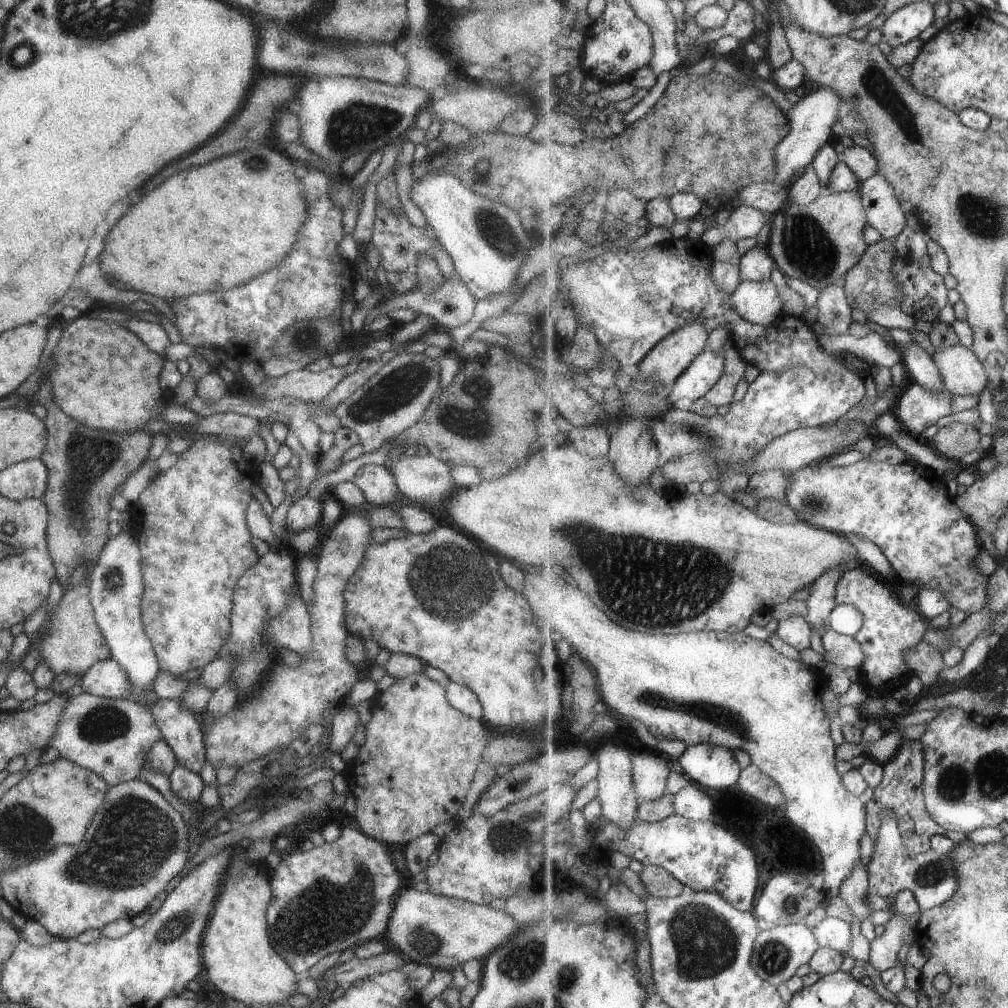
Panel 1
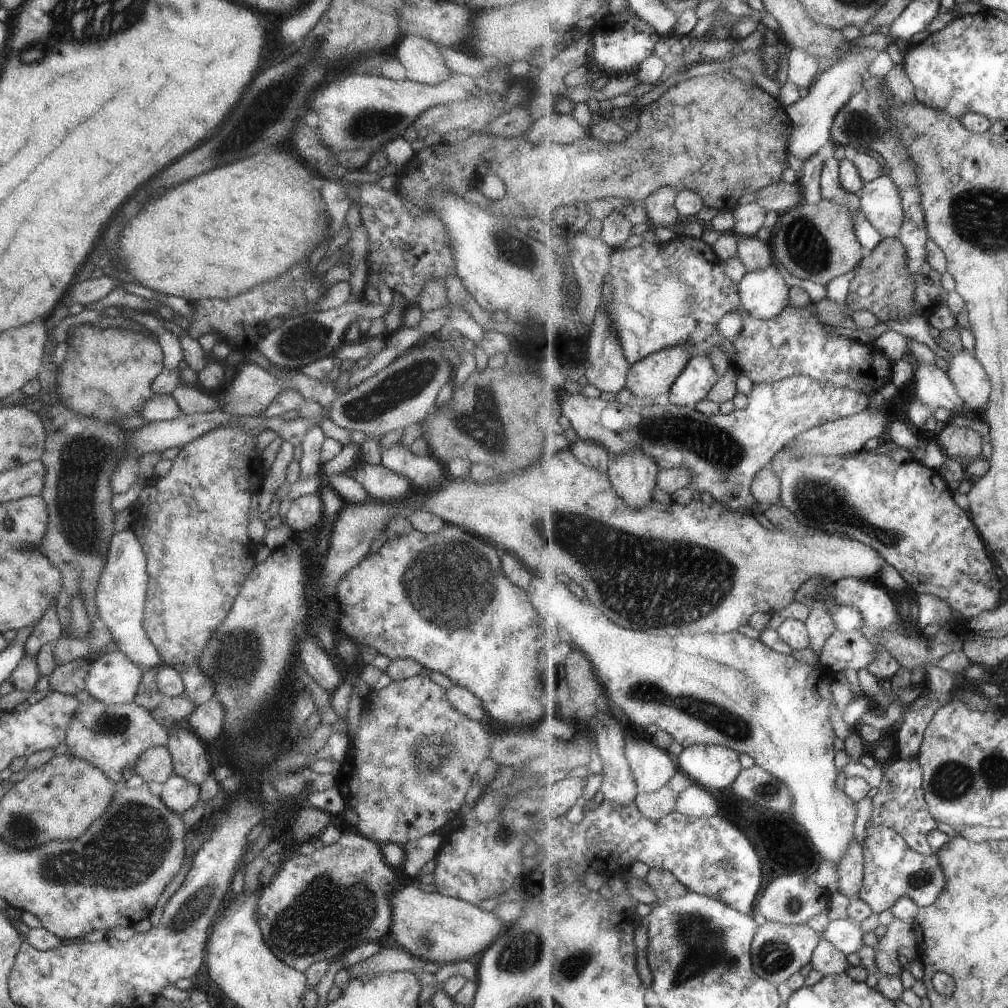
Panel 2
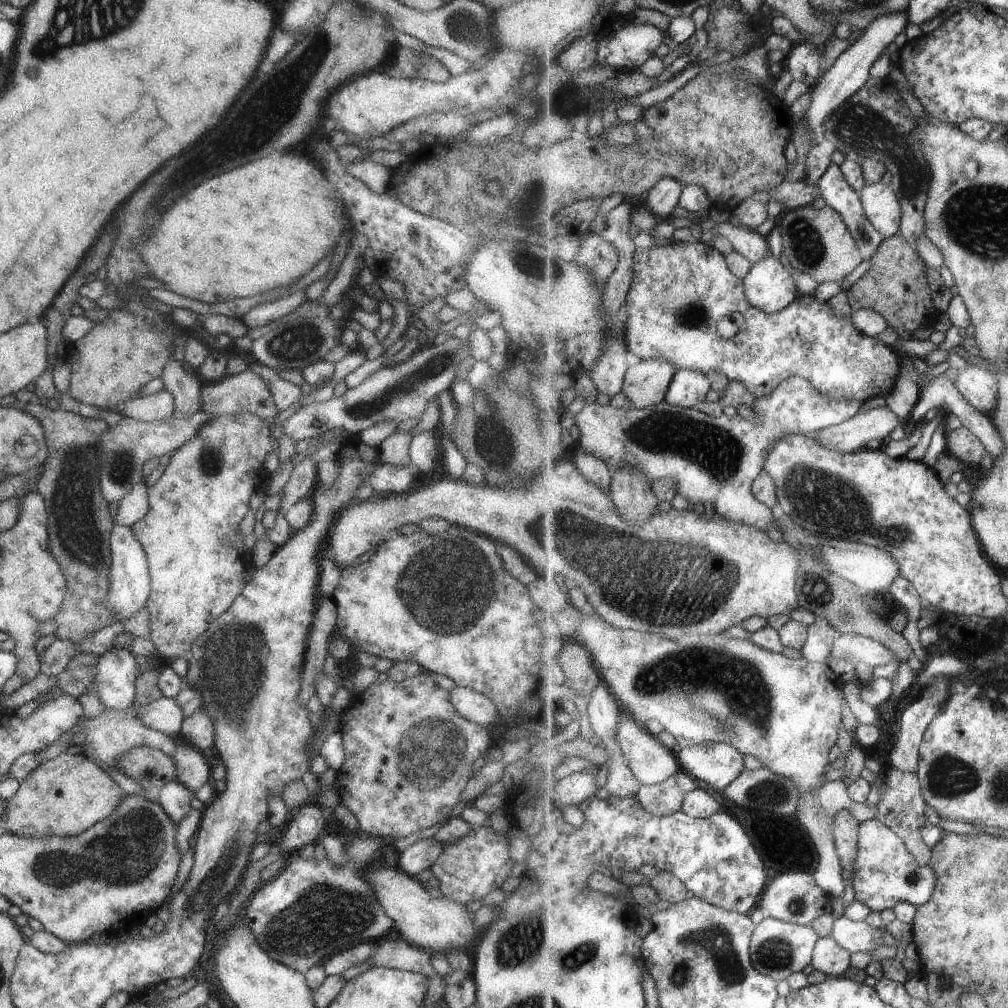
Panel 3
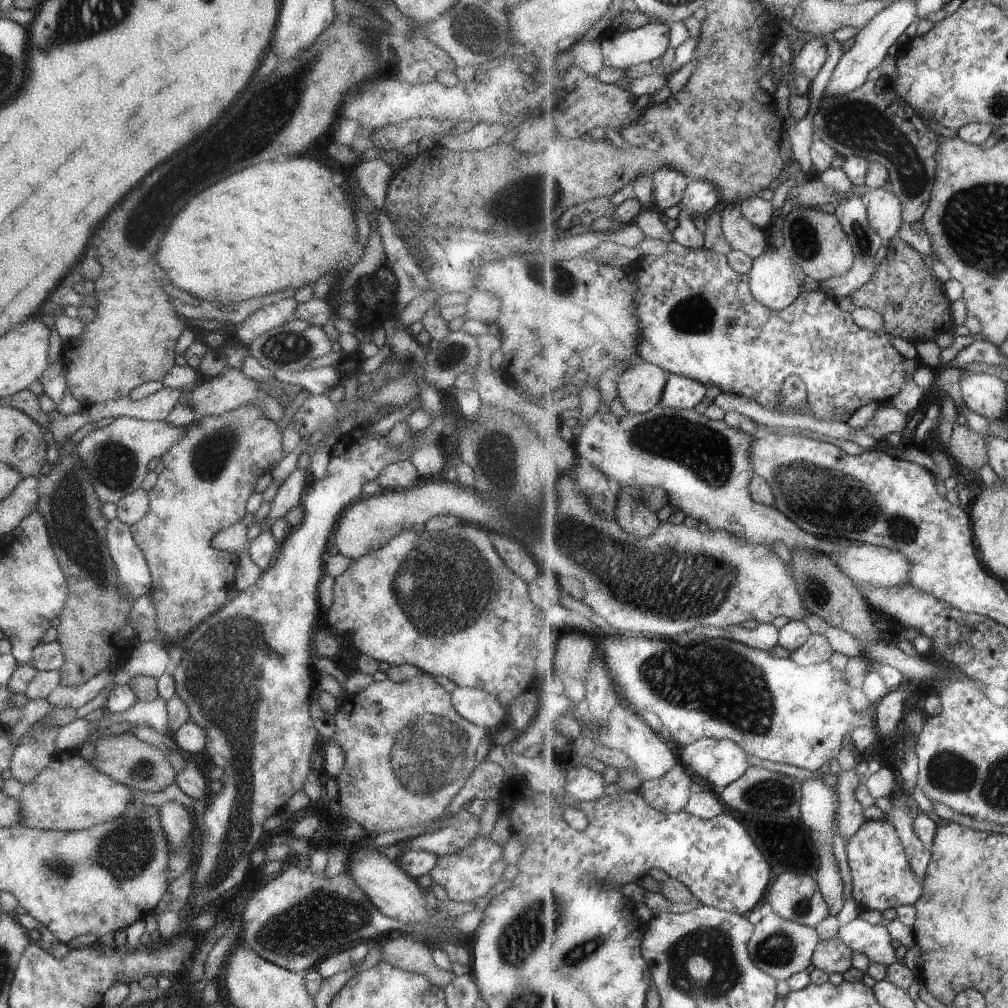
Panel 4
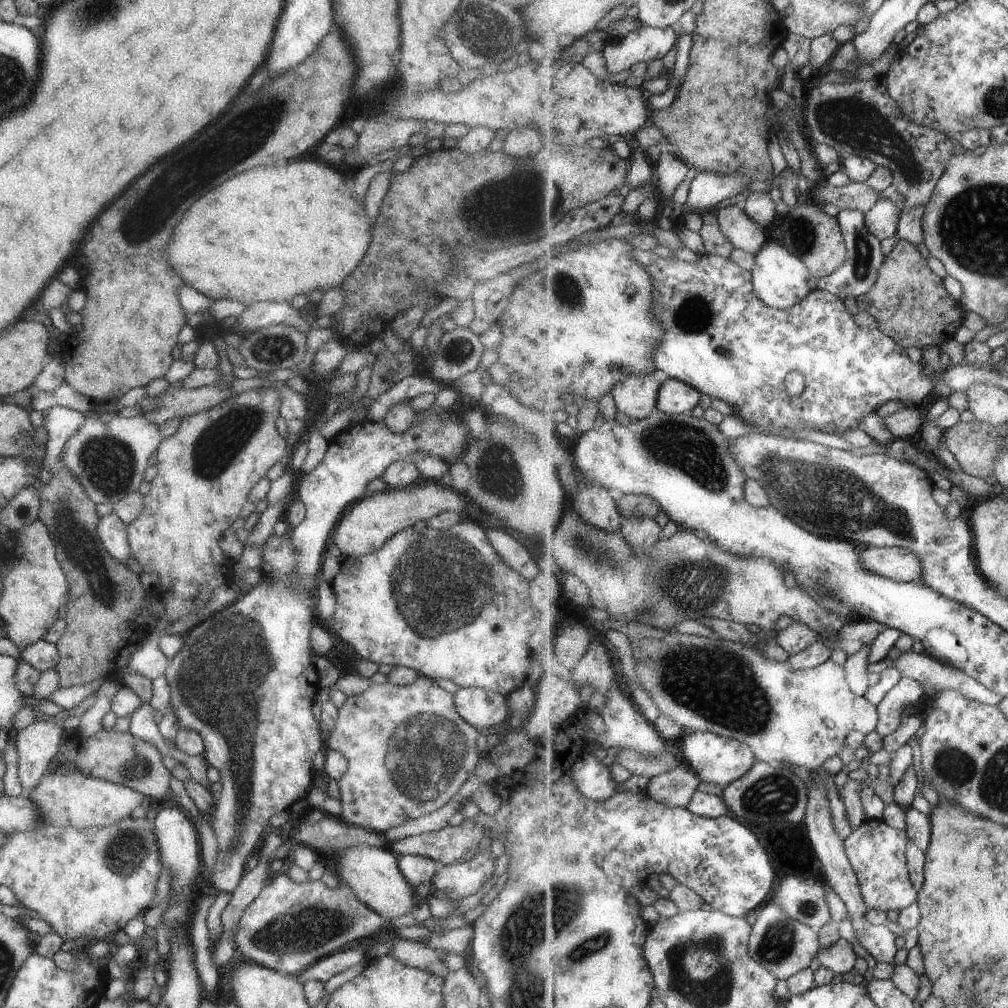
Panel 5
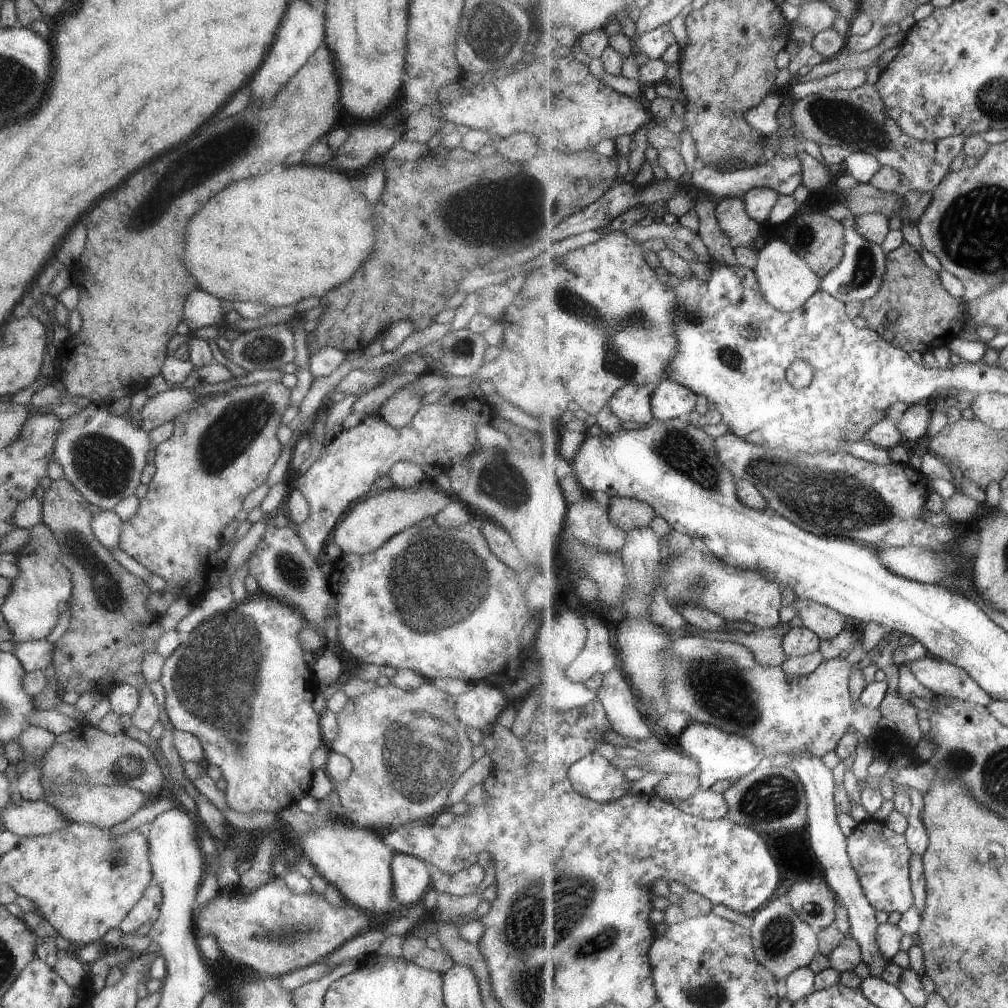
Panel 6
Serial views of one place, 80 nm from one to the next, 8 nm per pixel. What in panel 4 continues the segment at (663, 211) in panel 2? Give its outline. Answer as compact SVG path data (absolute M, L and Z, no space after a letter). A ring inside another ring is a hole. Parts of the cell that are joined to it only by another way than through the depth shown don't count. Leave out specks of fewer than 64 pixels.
M663 167L657 170L652 188L652 206L664 212L672 206L679 206L687 186L694 180L673 168Z

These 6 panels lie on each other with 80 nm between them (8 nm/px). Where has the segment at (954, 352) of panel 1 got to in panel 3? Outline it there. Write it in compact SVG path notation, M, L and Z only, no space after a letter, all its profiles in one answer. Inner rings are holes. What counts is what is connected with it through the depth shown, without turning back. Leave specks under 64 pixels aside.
M971 365L956 378L961 394L982 413L991 414L998 405L998 376L986 366Z

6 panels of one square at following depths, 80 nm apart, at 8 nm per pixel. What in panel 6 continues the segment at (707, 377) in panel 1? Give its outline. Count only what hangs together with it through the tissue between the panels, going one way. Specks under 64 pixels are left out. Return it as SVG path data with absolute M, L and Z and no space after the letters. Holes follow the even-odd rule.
M664 379L654 387L653 415L654 419L670 420L684 418L695 410L698 395L692 389L685 388L672 379Z

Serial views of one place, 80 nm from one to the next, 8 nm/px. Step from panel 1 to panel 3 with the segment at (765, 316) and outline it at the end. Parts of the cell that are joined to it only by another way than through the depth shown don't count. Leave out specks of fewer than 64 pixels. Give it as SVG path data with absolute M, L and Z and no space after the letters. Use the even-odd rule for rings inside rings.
M771 254L755 263L743 280L749 302L768 313L787 308L801 296L793 274Z

